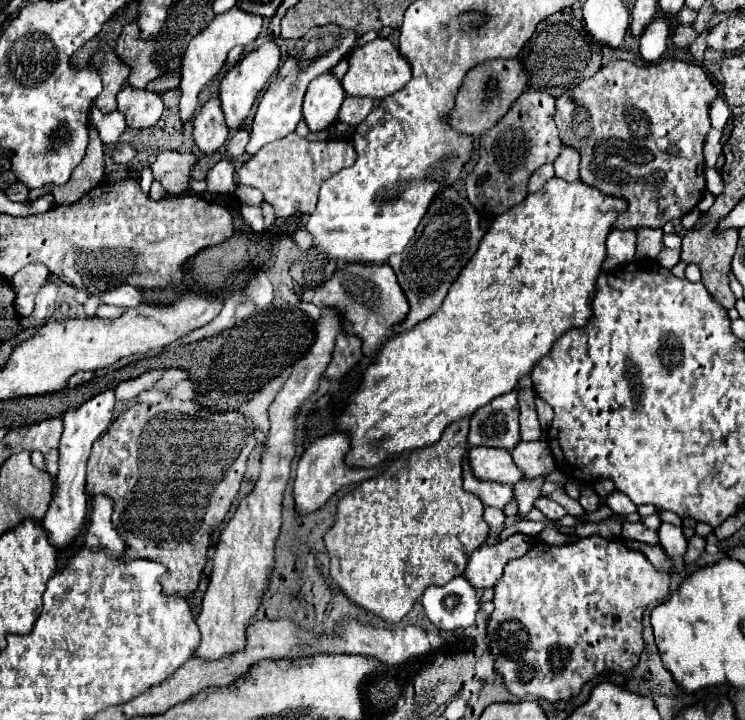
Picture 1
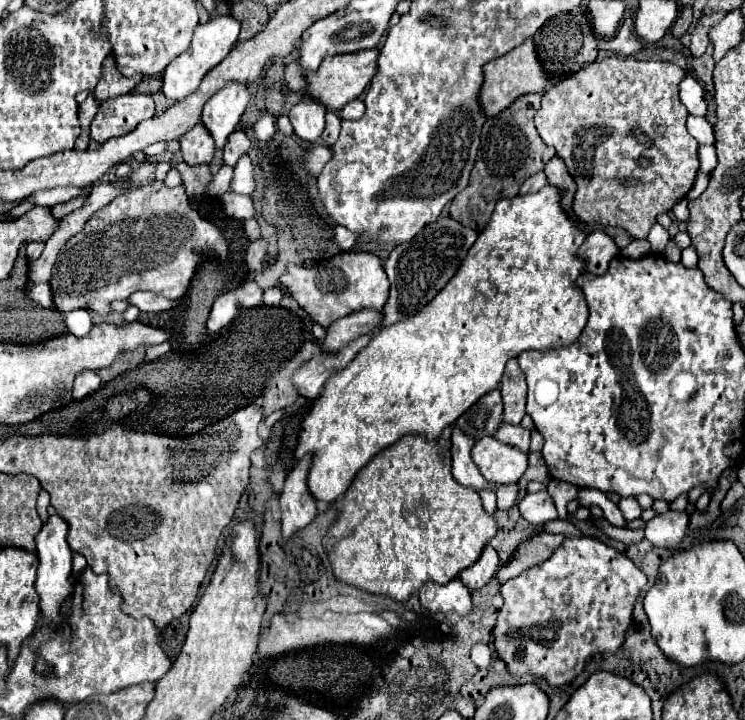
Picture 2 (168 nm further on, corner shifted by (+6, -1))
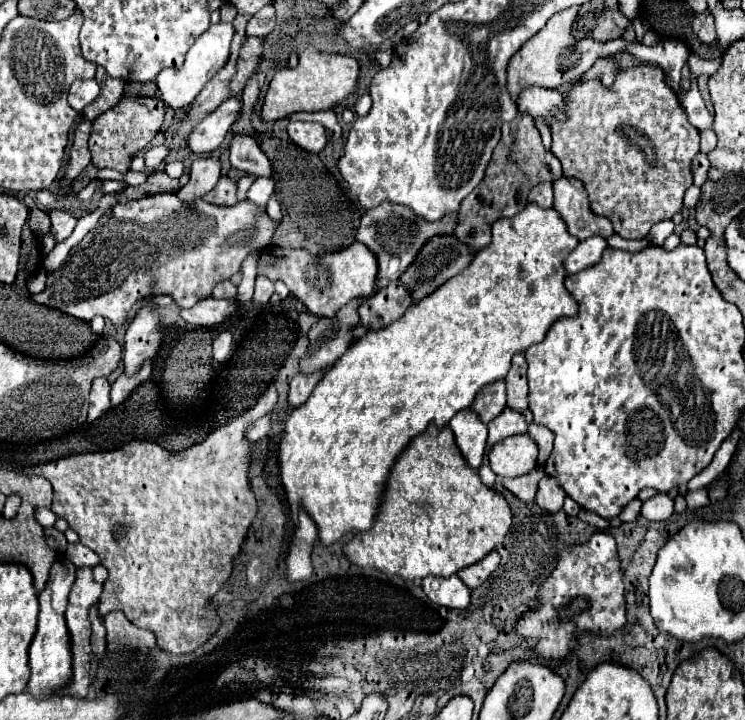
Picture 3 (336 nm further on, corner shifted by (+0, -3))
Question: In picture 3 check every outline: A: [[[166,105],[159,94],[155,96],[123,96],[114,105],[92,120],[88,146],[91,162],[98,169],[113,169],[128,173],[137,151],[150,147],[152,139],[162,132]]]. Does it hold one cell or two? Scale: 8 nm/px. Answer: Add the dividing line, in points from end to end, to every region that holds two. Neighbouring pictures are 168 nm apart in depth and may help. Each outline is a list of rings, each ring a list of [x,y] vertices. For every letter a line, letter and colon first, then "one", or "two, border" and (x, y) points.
A: one

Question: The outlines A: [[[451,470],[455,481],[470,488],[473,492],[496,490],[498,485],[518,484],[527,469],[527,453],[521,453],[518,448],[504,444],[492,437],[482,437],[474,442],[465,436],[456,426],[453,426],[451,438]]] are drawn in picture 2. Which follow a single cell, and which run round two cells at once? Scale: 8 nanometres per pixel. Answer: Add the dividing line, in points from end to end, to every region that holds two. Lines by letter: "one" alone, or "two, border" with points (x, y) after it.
A: two, border (475, 442), (470, 449), (471, 461), (479, 472), (496, 486)

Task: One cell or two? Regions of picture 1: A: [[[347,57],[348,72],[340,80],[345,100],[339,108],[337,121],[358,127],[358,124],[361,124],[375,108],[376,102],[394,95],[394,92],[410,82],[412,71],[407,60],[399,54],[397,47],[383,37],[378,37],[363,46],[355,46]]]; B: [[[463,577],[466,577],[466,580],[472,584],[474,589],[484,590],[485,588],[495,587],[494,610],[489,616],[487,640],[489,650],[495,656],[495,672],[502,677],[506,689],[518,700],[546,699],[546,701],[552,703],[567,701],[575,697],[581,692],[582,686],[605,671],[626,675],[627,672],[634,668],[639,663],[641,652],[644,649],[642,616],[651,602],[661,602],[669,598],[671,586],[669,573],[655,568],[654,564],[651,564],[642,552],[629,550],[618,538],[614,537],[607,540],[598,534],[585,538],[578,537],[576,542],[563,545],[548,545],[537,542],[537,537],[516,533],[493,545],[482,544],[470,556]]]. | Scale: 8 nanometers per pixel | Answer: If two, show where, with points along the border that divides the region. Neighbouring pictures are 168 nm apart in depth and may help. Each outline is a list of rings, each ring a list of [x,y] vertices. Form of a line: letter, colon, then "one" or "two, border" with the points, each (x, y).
A: two, border (345, 97), (366, 96), (375, 102)
B: two, border (536, 542), (522, 555), (512, 559), (503, 568), (502, 574), (495, 586)

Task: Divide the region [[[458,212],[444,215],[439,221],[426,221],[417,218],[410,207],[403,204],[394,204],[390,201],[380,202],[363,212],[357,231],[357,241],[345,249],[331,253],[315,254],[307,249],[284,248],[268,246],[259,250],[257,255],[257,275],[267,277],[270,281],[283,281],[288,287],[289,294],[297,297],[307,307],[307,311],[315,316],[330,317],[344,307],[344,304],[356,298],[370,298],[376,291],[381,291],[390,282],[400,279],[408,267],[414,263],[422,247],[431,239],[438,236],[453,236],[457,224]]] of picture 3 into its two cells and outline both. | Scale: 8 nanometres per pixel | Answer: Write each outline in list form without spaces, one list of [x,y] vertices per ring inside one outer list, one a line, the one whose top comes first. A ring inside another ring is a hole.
[[[390,201],[380,202],[363,212],[357,231],[357,241],[362,242],[371,252],[378,263],[376,274],[376,291],[381,291],[390,282],[400,279],[408,267],[414,263],[422,247],[431,239],[438,236],[453,236],[457,224],[458,212],[444,215],[439,221],[426,221],[417,218],[410,207],[403,204],[394,204]]]
[[[355,241],[345,249],[339,249],[331,253],[315,254],[307,249],[284,248],[268,246],[259,250],[257,255],[257,275],[267,277],[270,281],[283,281],[288,287],[289,294],[297,297],[307,307],[307,311],[315,316],[330,317],[344,307],[344,304],[356,298],[370,298],[376,290],[376,274],[378,263],[375,261],[373,252],[362,242]]]

